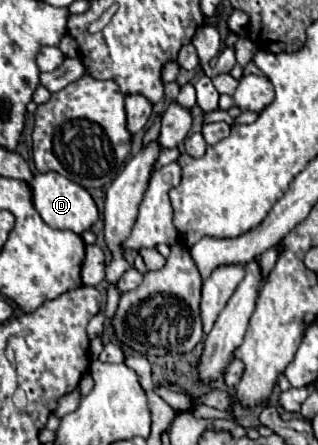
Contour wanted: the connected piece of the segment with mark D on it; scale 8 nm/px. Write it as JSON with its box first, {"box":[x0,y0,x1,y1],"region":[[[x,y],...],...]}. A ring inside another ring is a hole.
{"box":[31,172,99,234],"region":[[[47,172],[47,174],[35,174],[31,180],[31,192],[33,192],[33,204],[37,208],[37,212],[41,214],[41,218],[51,226],[51,228],[59,228],[59,230],[71,230],[75,234],[83,234],[85,230],[89,230],[97,218],[99,218],[99,210],[91,198],[91,194],[67,180],[65,176],[57,174],[57,172]]]}

